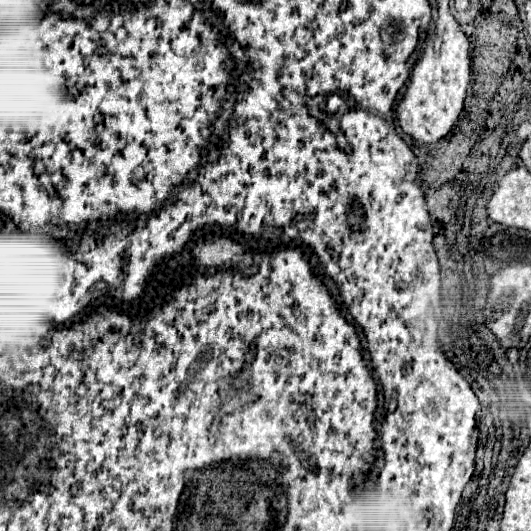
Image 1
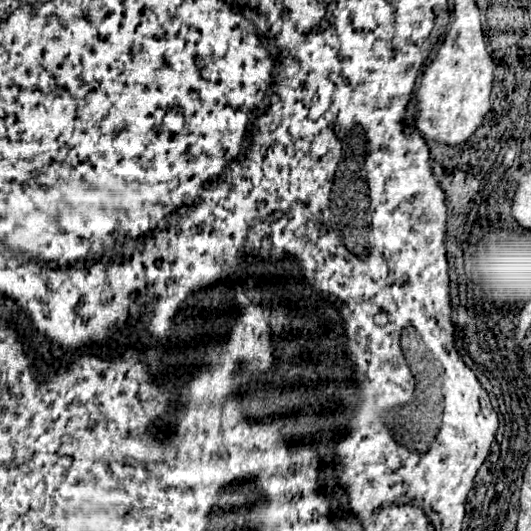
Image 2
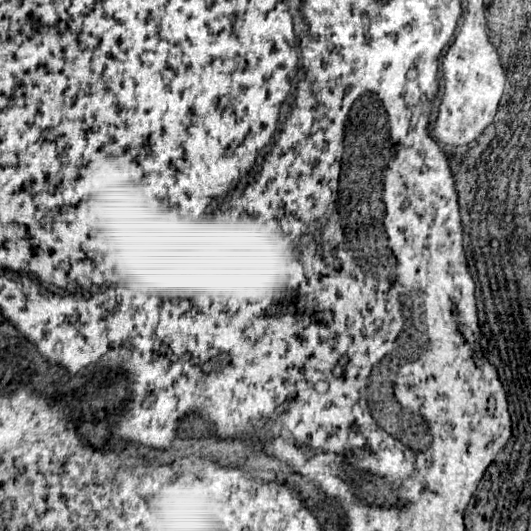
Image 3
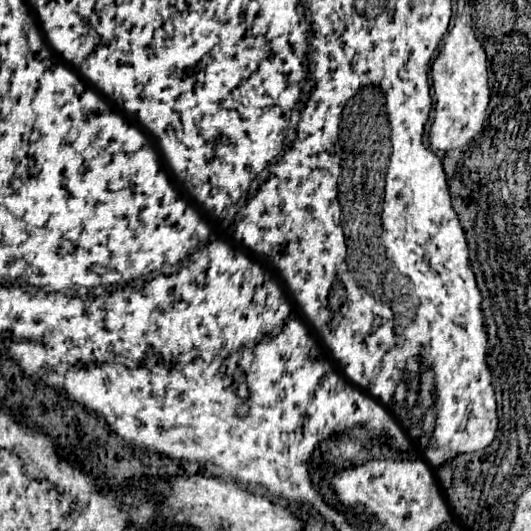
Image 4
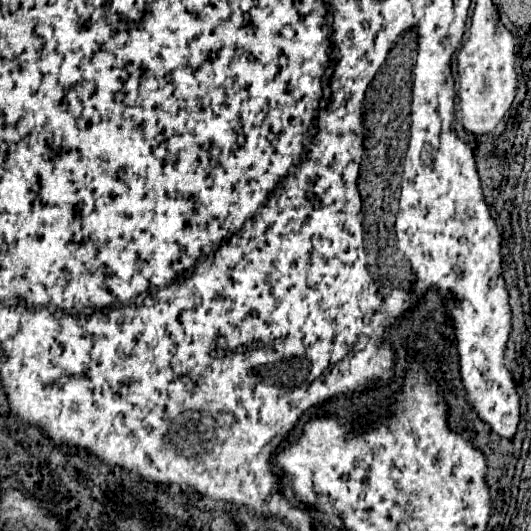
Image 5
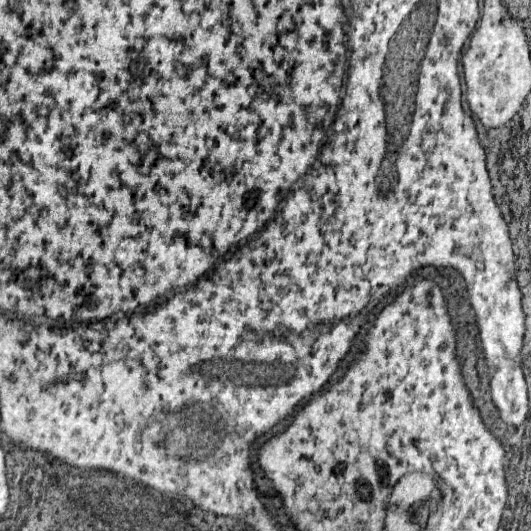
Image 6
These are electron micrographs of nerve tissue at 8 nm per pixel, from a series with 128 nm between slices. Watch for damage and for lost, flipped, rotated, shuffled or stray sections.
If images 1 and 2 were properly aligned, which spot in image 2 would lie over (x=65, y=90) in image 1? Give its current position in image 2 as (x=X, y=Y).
(x=68, y=94)

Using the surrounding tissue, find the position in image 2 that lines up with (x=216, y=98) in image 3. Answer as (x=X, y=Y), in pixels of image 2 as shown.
(x=217, y=102)

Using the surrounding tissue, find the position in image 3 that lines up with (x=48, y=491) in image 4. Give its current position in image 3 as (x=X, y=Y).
(x=31, y=496)

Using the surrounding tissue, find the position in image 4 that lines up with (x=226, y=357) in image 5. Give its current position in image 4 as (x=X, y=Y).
(x=244, y=345)

